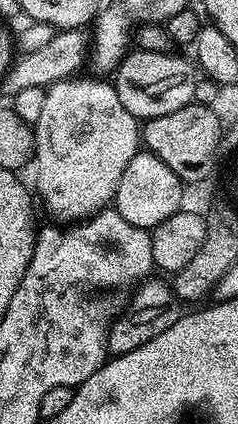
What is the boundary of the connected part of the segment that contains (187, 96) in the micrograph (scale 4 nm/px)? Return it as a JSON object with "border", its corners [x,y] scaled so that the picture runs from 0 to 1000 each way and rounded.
{"border":[[[559,113],[500,149],[466,196],[500,222],[504,243],[550,274],[580,283],[702,274],[702,264],[739,264],[832,229],[832,158],[790,134],[752,137],[739,127],[685,118],[618,123]]]}

